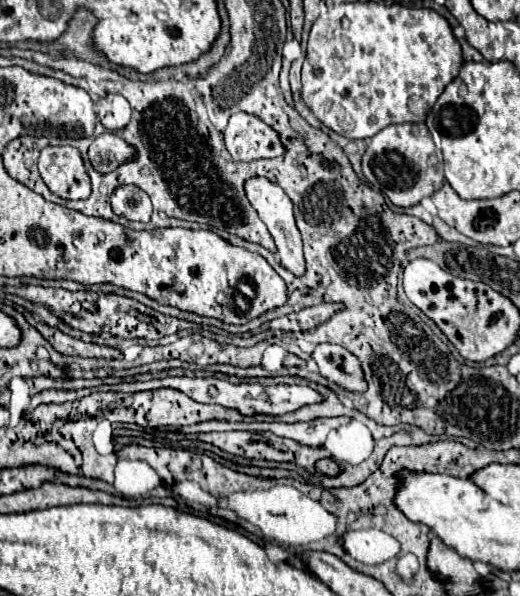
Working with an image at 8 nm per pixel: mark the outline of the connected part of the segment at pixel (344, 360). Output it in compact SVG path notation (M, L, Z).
M319 344L311 354L319 366L321 376L343 386L351 392L363 392L367 388L359 360L339 344Z

